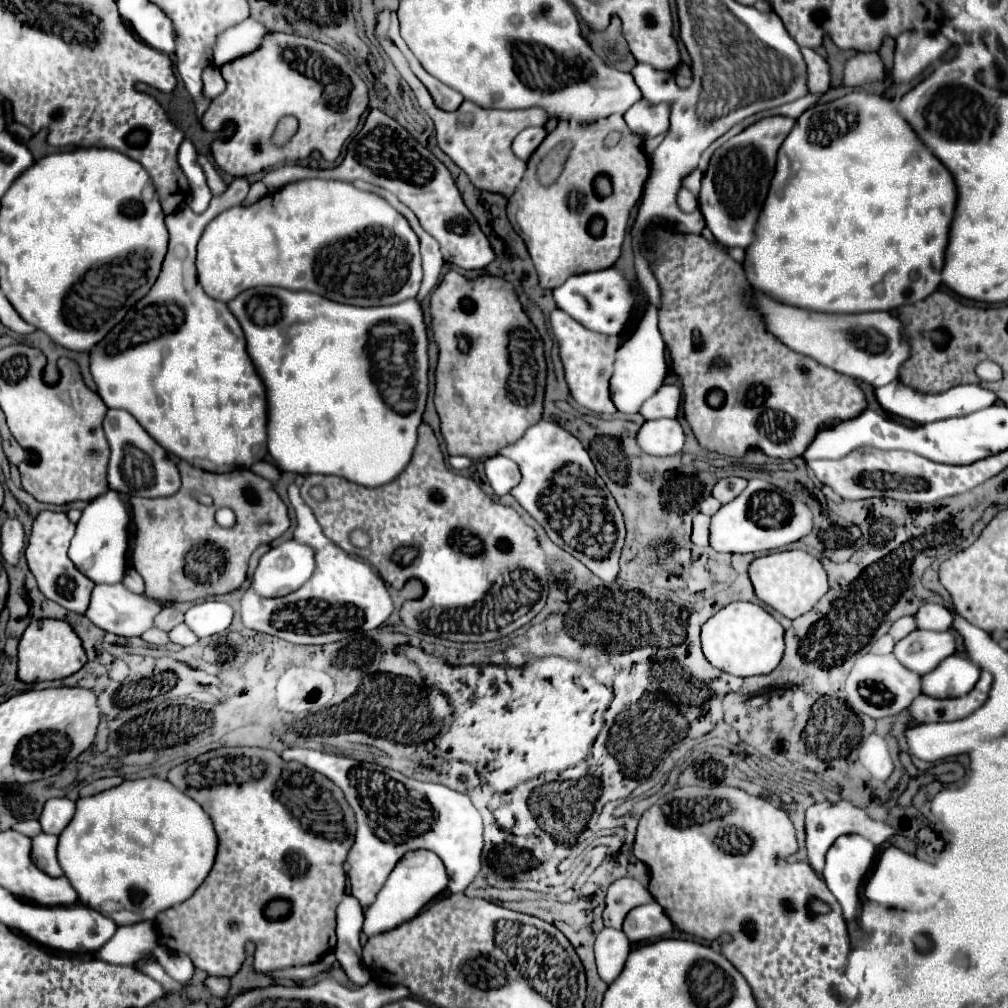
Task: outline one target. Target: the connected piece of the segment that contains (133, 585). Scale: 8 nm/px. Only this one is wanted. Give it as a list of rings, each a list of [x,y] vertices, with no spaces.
[[[128,568],[128,570],[126,570],[126,576],[124,576],[122,584],[124,584],[126,588],[130,588],[132,592],[138,592],[138,594],[144,592],[144,580],[142,580],[142,576],[140,576],[134,568]]]

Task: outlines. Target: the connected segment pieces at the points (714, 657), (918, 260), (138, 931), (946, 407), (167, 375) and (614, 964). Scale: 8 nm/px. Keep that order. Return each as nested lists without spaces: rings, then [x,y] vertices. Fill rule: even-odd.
[[[732,602],[702,626],[702,652],[712,666],[734,676],[770,674],[784,656],[784,628],[762,606]]]
[[[852,92],[844,98],[838,98],[828,104],[818,104],[806,110],[792,128],[790,136],[784,140],[778,152],[776,174],[768,192],[768,198],[762,206],[762,214],[758,218],[754,242],[746,248],[746,262],[744,270],[748,280],[760,292],[772,296],[778,302],[792,304],[798,308],[808,308],[816,312],[834,312],[834,314],[850,314],[850,312],[876,312],[876,310],[894,310],[904,304],[914,304],[924,300],[942,282],[942,266],[944,266],[944,252],[948,246],[948,232],[954,218],[958,192],[954,178],[946,166],[920,142],[912,126],[900,116],[894,106],[894,100],[884,94],[870,94],[870,92]]]
[[[138,922],[132,926],[120,926],[112,940],[108,940],[108,944],[100,948],[98,958],[110,964],[134,966],[140,958],[150,956],[154,946],[156,946],[154,924]]]
[[[894,380],[890,382],[888,386],[882,386],[876,390],[876,396],[878,396],[878,402],[882,404],[882,408],[888,412],[888,414],[894,414],[894,416],[900,416],[904,420],[912,420],[914,424],[918,426],[924,426],[924,424],[930,424],[934,420],[946,420],[946,418],[960,418],[960,416],[966,416],[966,414],[972,414],[976,410],[982,410],[982,408],[988,408],[992,406],[998,398],[992,390],[986,390],[986,388],[980,388],[976,384],[968,384],[968,386],[954,386],[942,394],[922,394],[922,392],[916,392],[914,388],[908,388],[904,386],[900,380]]]
[[[236,178],[226,188],[224,194],[212,198],[206,212],[194,214],[186,206],[186,210],[178,210],[166,216],[170,246],[156,284],[148,292],[148,296],[142,298],[130,310],[124,322],[118,324],[100,344],[96,344],[96,348],[90,354],[90,370],[104,404],[108,408],[122,408],[132,412],[132,416],[142,424],[142,428],[154,440],[158,440],[158,444],[164,450],[176,454],[180,460],[186,460],[188,464],[202,468],[206,472],[232,472],[234,468],[250,468],[254,462],[264,460],[268,454],[266,448],[268,404],[264,382],[258,376],[246,352],[246,340],[240,322],[234,318],[234,314],[228,310],[224,302],[206,296],[206,292],[196,280],[194,266],[196,244],[206,224],[220,212],[242,204],[248,194],[248,188],[250,184],[244,178]]]
[[[604,928],[596,938],[596,964],[598,974],[606,984],[612,984],[630,954],[630,942],[622,930]]]

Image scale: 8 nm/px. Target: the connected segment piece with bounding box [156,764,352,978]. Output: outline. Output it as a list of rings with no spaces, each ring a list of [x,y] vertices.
[[[272,764],[266,774],[254,782],[186,790],[186,794],[194,798],[214,822],[220,840],[218,856],[208,878],[192,898],[158,914],[156,930],[162,944],[174,952],[188,954],[194,966],[206,970],[210,976],[234,976],[246,960],[244,946],[248,940],[256,944],[254,970],[264,974],[278,968],[314,964],[336,946],[336,908],[346,890],[346,874],[342,866],[352,846],[350,840],[322,840],[322,836],[306,832],[306,828],[302,828],[298,820],[274,800],[274,792],[258,792],[258,788],[274,788],[278,772],[282,772],[282,766]]]

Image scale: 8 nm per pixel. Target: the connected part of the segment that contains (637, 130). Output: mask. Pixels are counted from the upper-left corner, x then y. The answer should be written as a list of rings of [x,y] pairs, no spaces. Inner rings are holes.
[[[642,98],[624,114],[624,120],[634,134],[652,138],[670,128],[670,124],[668,124],[670,122],[670,106],[668,104],[652,106]]]

